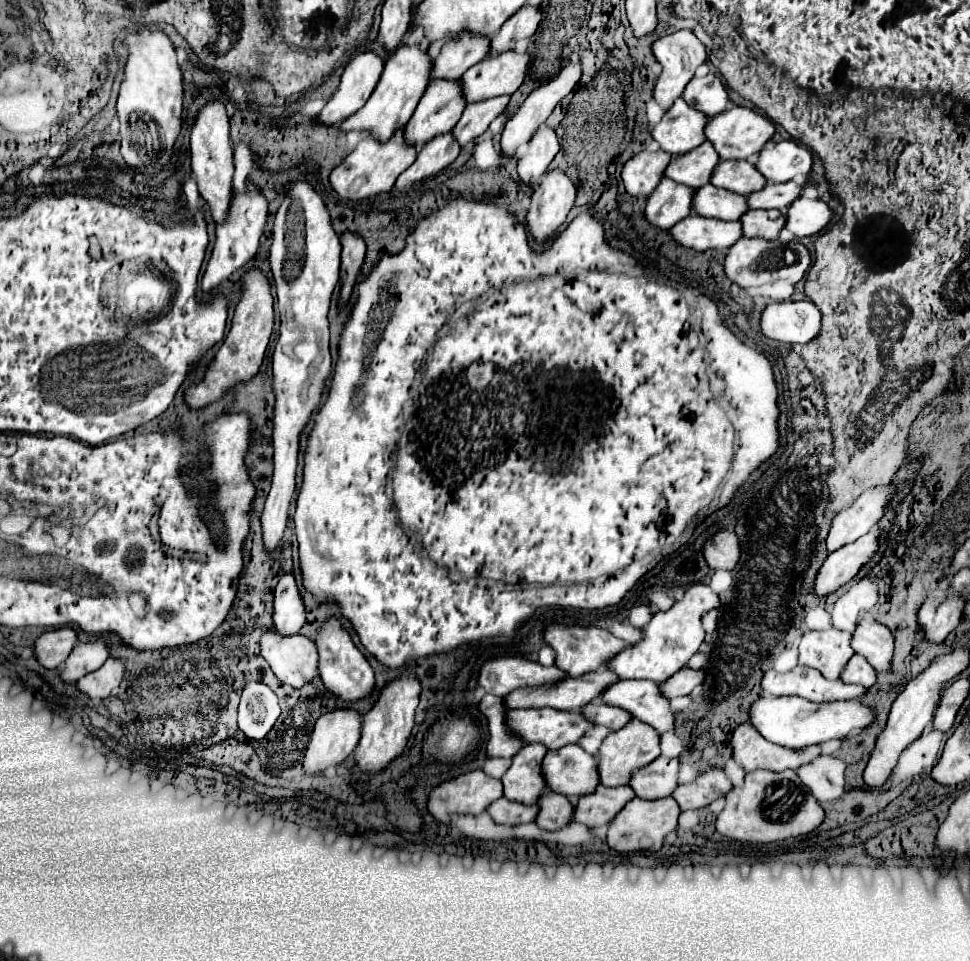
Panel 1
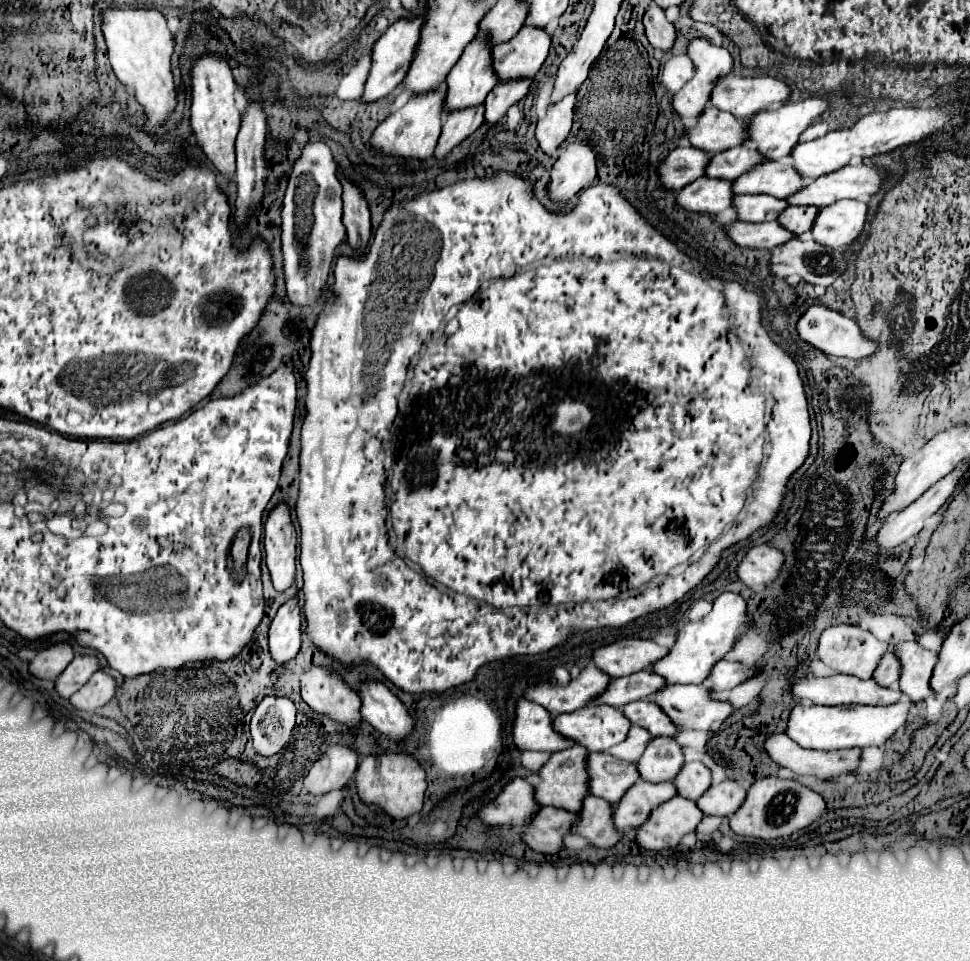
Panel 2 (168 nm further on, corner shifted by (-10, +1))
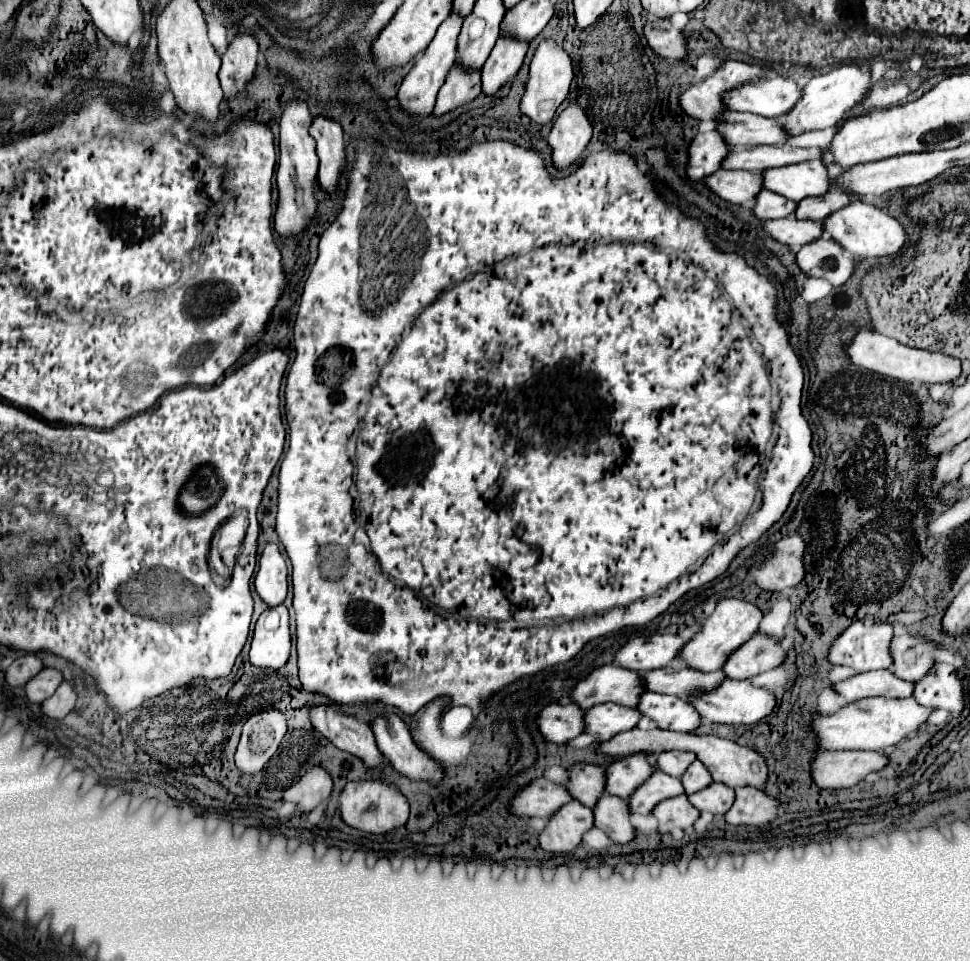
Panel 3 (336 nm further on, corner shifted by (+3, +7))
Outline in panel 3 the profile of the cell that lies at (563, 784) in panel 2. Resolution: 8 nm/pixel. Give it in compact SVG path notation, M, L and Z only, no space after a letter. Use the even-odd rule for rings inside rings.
M577 762L567 770L565 790L571 794L573 800L579 800L583 806L595 806L595 800L603 794L603 784L605 776L601 766Z

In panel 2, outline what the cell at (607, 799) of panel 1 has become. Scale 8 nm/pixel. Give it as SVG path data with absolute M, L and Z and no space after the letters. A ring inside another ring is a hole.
M638 780L626 794L624 798L614 804L614 824L618 830L624 828L638 828L648 820L648 814L664 804L666 800L676 796L676 786L672 782L644 782Z

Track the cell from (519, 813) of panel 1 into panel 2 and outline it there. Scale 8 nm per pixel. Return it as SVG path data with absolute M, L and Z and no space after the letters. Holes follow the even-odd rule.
M544 806L538 816L526 826L524 842L542 854L558 854L564 848L564 836L570 834L572 826L578 822L578 814L568 810Z

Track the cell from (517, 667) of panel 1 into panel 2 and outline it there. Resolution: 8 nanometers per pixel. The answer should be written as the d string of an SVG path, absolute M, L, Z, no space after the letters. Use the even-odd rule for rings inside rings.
M588 664L576 678L570 680L568 686L542 682L528 688L526 698L538 702L552 714L564 714L594 702L600 694L604 694L604 688L608 688L610 682L612 676L602 674L596 664Z

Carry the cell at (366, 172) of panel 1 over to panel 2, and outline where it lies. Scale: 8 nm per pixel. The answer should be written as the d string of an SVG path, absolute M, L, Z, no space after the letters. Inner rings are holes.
M442 84L436 90L430 90L424 94L414 94L400 110L390 114L374 130L372 144L390 156L404 156L404 158L418 158L418 160L430 158L434 154L434 148L440 138L440 130L442 130L442 112L446 110L446 106L444 106L446 90L448 90L446 84Z

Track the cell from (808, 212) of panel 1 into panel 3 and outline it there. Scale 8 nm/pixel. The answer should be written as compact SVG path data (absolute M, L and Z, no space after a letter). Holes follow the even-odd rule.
M851 200L851 204L847 204L845 208L827 216L823 220L823 232L831 240L835 240L845 252L849 252L853 258L895 256L907 244L907 236L903 232L903 226L895 218L891 218L885 210L863 204L859 200Z

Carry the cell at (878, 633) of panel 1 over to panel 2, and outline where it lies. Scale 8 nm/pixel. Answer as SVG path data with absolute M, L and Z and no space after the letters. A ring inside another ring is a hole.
M902 642L894 648L894 652L902 662L900 690L912 702L922 702L934 696L934 690L930 688L930 678L938 662L938 654L922 648L918 642Z

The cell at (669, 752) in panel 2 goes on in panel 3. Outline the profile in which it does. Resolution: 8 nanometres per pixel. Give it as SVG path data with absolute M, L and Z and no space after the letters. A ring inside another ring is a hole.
M661 752L661 754L653 754L649 756L649 762L653 764L655 770L661 770L669 776L681 776L687 766L695 760L695 756L691 756L691 752Z

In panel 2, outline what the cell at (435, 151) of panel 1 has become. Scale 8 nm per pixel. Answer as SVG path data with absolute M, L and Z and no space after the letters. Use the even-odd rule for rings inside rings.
M484 104L448 112L444 118L442 136L438 140L434 156L444 158L454 146L458 146L464 138L468 138L468 134L472 134L482 122L484 122Z

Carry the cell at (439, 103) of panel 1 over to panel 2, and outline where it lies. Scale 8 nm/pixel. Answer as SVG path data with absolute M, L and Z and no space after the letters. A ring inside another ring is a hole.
M480 30L474 40L464 48L460 60L454 64L450 70L446 84L448 84L448 94L446 94L446 110L460 110L466 106L478 106L484 102L488 92L496 86L498 78L496 72L492 70L492 44L488 38L488 32Z

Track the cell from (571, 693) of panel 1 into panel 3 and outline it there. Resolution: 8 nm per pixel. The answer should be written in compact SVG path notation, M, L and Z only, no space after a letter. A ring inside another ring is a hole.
M671 662L663 668L649 670L639 676L645 690L659 692L659 694L673 694L681 698L687 698L689 694L697 690L711 690L715 688L715 684L719 684L725 678L721 670L703 674L703 672L695 672L687 668L681 662Z

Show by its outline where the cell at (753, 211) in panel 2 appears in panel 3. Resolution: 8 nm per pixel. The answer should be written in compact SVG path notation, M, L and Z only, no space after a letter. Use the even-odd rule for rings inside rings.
M763 190L755 196L755 206L753 206L753 214L757 220L773 220L773 218L785 218L791 216L795 210L795 202L787 200L775 192Z

